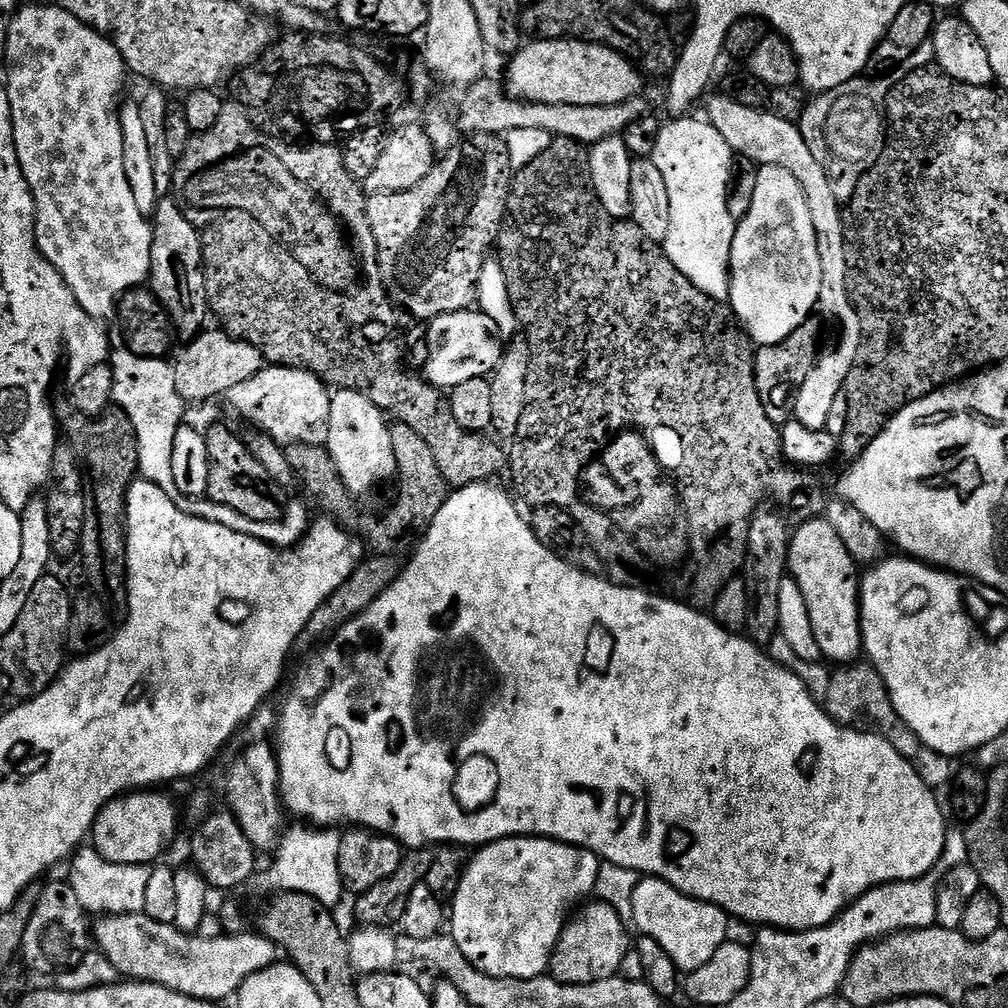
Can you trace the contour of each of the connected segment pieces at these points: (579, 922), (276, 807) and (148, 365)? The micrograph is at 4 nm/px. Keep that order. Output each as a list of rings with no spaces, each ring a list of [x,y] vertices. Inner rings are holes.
[[[603,902],[592,903],[585,903],[565,923],[556,949],[552,951],[550,975],[553,980],[563,984],[589,984],[619,973],[622,958],[630,950],[629,925],[622,918],[618,918],[618,910],[614,910],[614,906]]]
[[[252,742],[247,746],[249,748],[229,766],[228,777],[224,780],[224,792],[228,795],[227,807],[250,838],[252,847],[261,853],[271,853],[282,839],[280,823],[285,816],[280,798],[280,767],[271,743]]]
[[[121,348],[111,353],[110,367],[113,403],[121,407],[123,415],[135,426],[139,475],[154,482],[170,499],[177,501],[181,495],[174,485],[173,450],[177,430],[185,421],[186,401],[178,394],[174,366],[167,359],[148,359]]]

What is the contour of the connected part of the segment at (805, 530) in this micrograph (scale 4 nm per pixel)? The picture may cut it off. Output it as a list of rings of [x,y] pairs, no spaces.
[[[809,518],[803,521],[799,525],[800,529],[797,532],[795,529],[791,533],[788,541],[788,572],[791,579],[796,581],[798,590],[802,590],[802,598],[806,598],[806,610],[810,610],[810,626],[814,626],[814,638],[818,641],[821,657],[833,665],[848,666],[861,655],[864,647],[860,629],[861,577],[858,572],[856,576],[856,559],[850,554],[850,550],[846,550],[842,538],[838,538],[838,530],[830,526],[828,519],[816,519]]]

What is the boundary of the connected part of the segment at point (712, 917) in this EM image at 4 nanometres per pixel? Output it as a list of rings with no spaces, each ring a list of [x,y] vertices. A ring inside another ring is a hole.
[[[655,878],[641,879],[634,890],[634,908],[631,923],[636,924],[640,936],[649,936],[676,964],[681,973],[687,974],[706,966],[714,958],[714,950],[728,939],[730,917],[717,904],[707,904],[704,900],[695,900],[679,892],[665,880]]]

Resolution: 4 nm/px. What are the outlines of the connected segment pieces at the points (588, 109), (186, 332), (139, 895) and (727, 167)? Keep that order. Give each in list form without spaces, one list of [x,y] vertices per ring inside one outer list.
[[[481,78],[467,89],[464,105],[460,108],[458,128],[464,134],[507,134],[514,130],[545,130],[563,132],[564,135],[578,136],[580,139],[602,142],[611,136],[620,136],[630,122],[645,115],[643,99],[627,100],[610,106],[570,106],[569,104],[529,104],[523,100],[510,98],[503,87],[500,88],[489,78]]]
[[[172,198],[161,199],[156,206],[155,215],[150,218],[150,223],[150,291],[155,294],[159,307],[164,308],[172,317],[179,339],[181,336],[184,342],[191,342],[200,335],[205,327],[204,319],[210,316],[201,229],[189,222],[187,212]]]
[[[84,846],[79,849],[71,857],[70,865],[72,864],[72,869],[69,870],[68,876],[66,876],[67,883],[72,885],[72,889],[74,890],[74,894],[78,894],[78,902],[82,902],[82,906],[84,907],[85,912],[89,914],[119,914],[121,912],[143,912],[144,911],[144,903],[146,902],[146,886],[150,883],[150,874],[152,873],[152,868],[146,864],[111,864],[109,860],[103,860],[100,857],[100,851],[98,851],[94,846]]]
[[[672,118],[658,134],[658,146],[650,158],[666,178],[670,193],[670,234],[662,241],[664,253],[694,282],[702,294],[712,300],[728,300],[732,274],[729,272],[730,250],[737,220],[728,209],[728,183],[732,180],[732,147],[714,130],[707,119]]]

